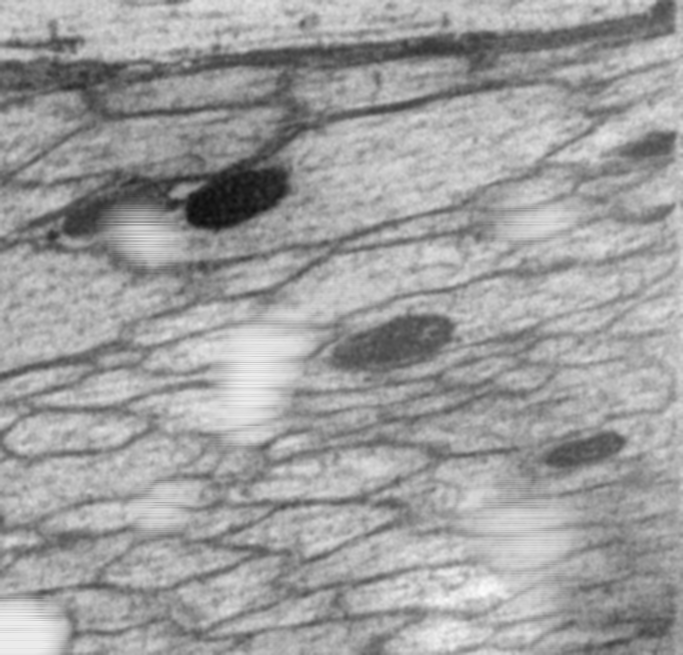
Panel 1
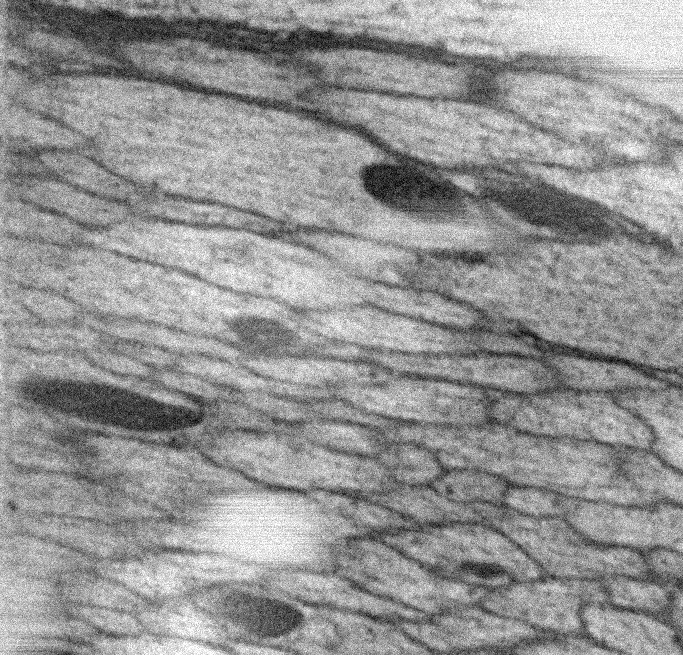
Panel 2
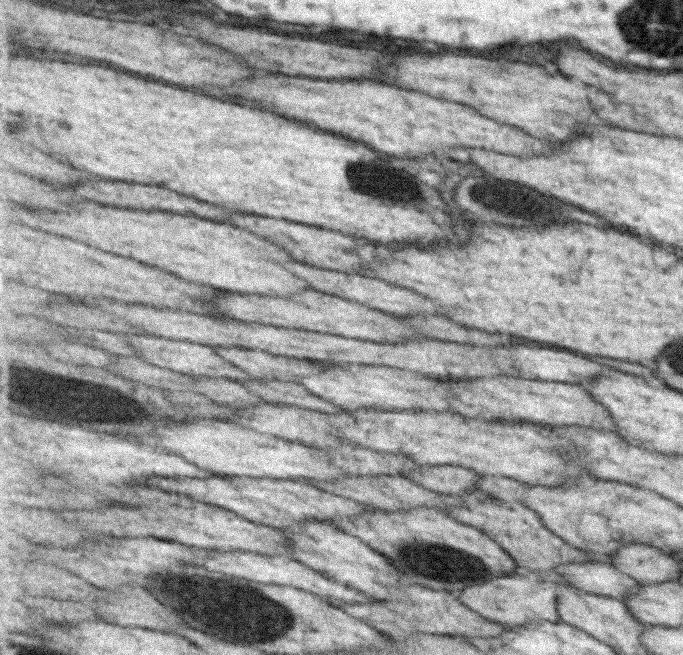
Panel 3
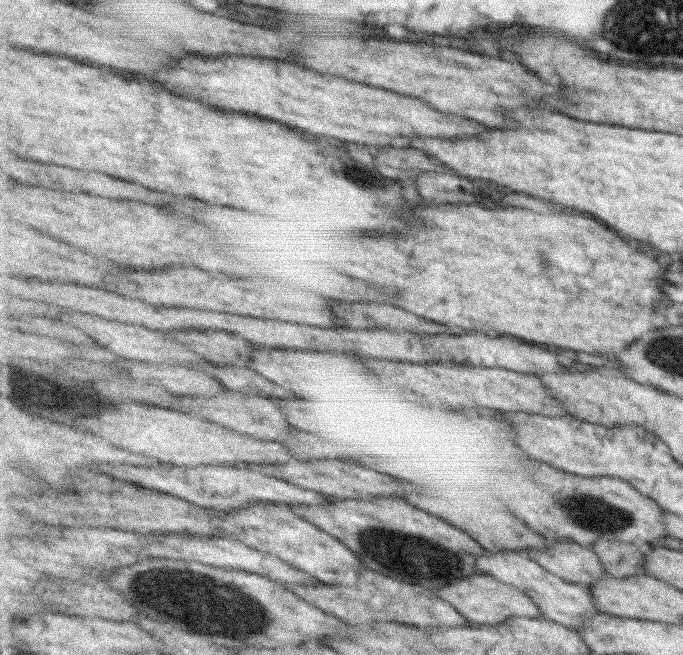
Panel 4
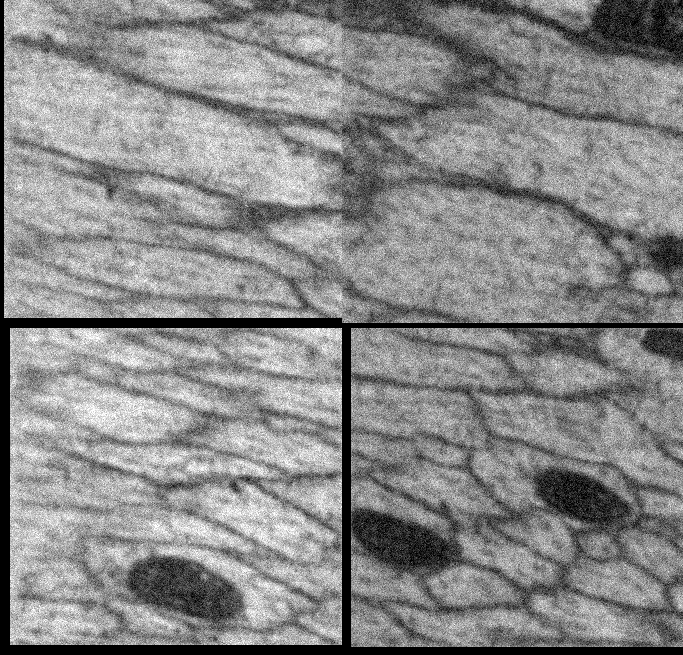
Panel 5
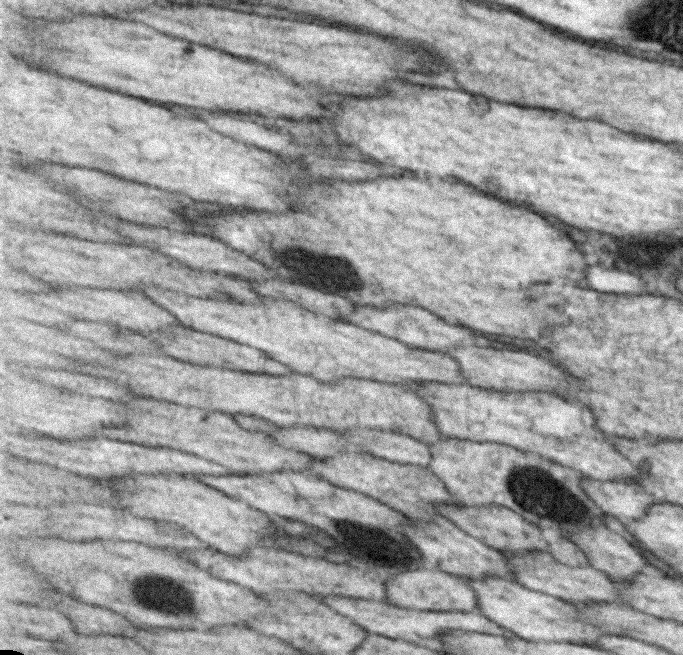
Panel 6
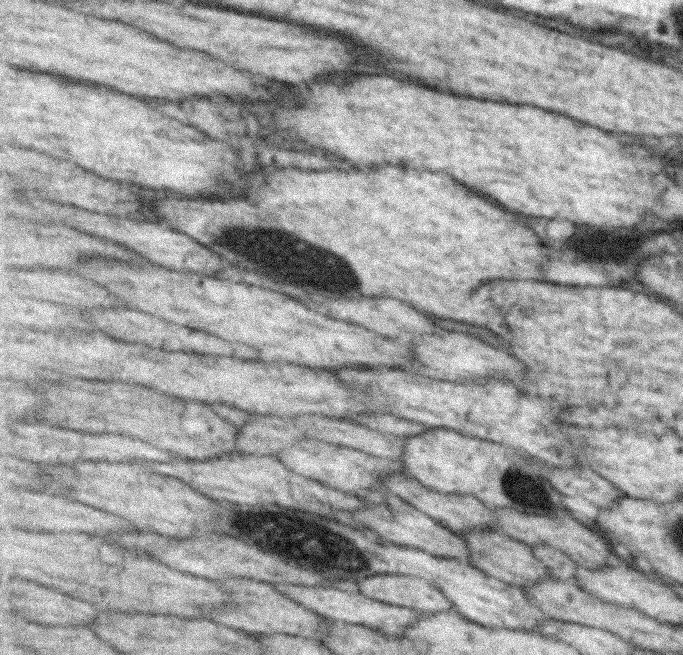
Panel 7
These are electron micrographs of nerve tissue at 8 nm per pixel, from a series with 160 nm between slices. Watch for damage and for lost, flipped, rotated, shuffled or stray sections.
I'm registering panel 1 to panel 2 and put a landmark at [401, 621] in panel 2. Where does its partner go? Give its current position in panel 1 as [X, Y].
[281, 621]

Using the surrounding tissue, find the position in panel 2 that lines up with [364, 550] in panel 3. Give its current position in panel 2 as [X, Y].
[364, 550]

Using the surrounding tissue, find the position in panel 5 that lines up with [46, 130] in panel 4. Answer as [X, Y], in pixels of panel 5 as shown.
[49, 120]

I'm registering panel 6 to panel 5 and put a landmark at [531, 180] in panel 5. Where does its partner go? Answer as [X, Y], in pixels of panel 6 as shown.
[532, 185]

